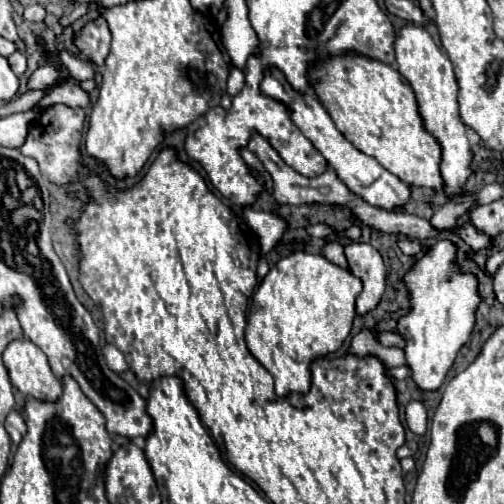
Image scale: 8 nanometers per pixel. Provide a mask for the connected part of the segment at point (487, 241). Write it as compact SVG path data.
M463 226L463 228L459 230L459 236L461 236L473 250L481 250L481 248L491 248L491 246L493 246L493 240L491 240L487 234L475 230L473 226Z

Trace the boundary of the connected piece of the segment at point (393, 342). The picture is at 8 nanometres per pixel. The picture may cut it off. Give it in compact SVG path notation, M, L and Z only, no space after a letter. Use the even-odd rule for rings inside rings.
M377 332L377 342L381 346L397 346L397 348L403 348L403 338L397 334L397 332Z

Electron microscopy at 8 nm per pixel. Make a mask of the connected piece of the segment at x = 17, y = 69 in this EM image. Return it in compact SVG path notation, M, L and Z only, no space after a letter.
M13 52L9 58L9 66L11 66L11 70L17 74L17 76L21 76L23 72L25 72L25 68L27 68L27 60L25 60L25 56L23 56L23 52Z

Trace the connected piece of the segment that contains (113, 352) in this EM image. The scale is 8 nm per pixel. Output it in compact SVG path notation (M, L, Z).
M107 344L103 348L103 355L105 360L107 360L107 366L113 370L113 372L117 372L117 374L121 374L121 372L125 372L129 366L127 366L127 362L125 362L125 356L123 356L123 352L116 348L112 344Z

